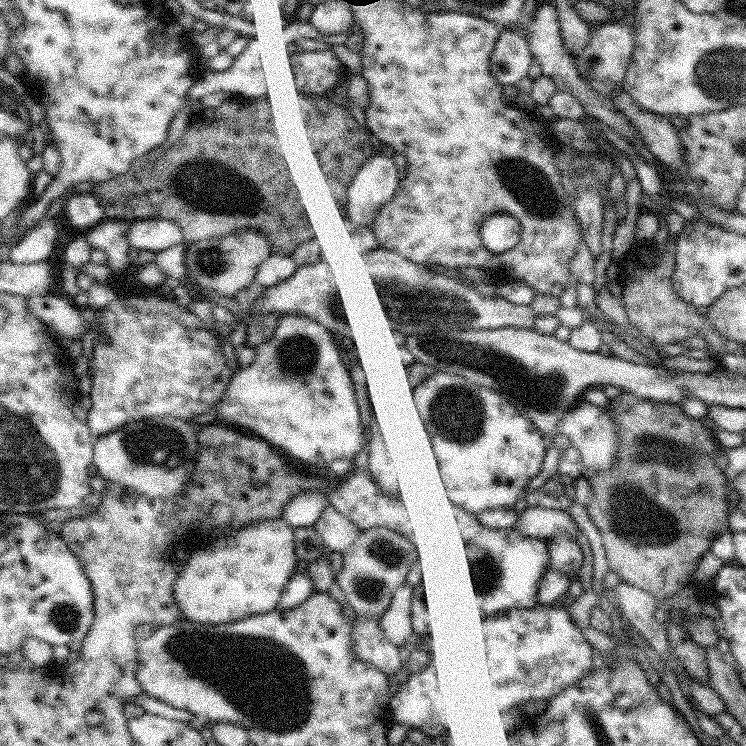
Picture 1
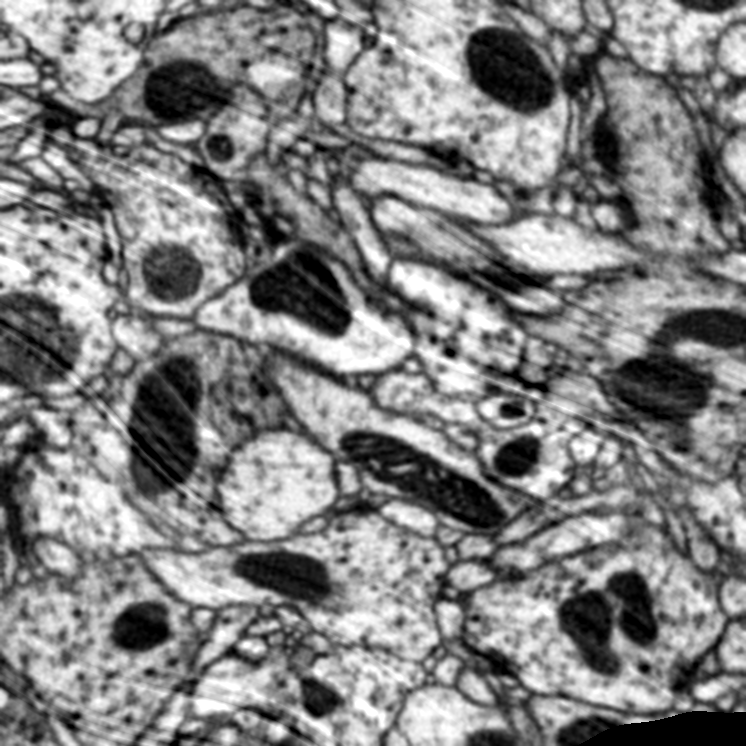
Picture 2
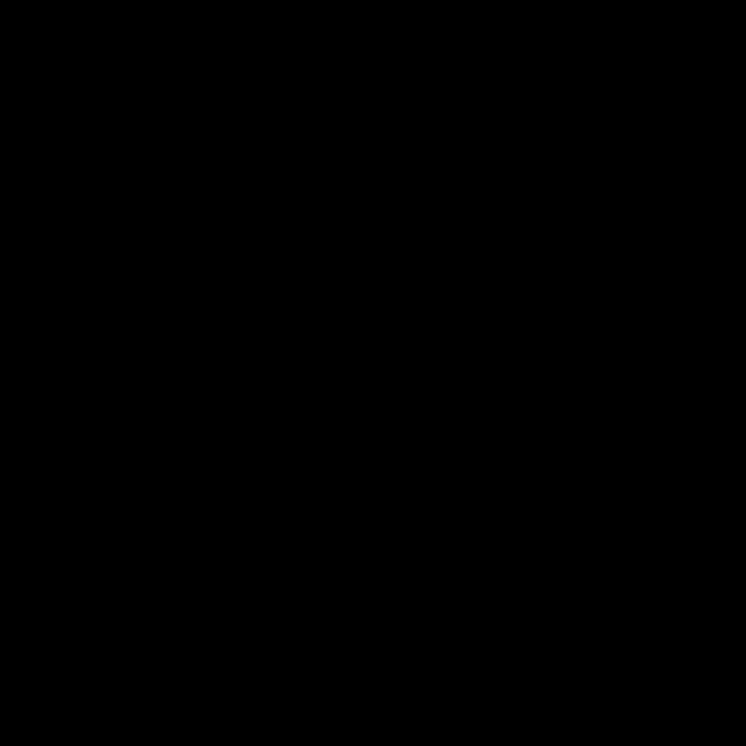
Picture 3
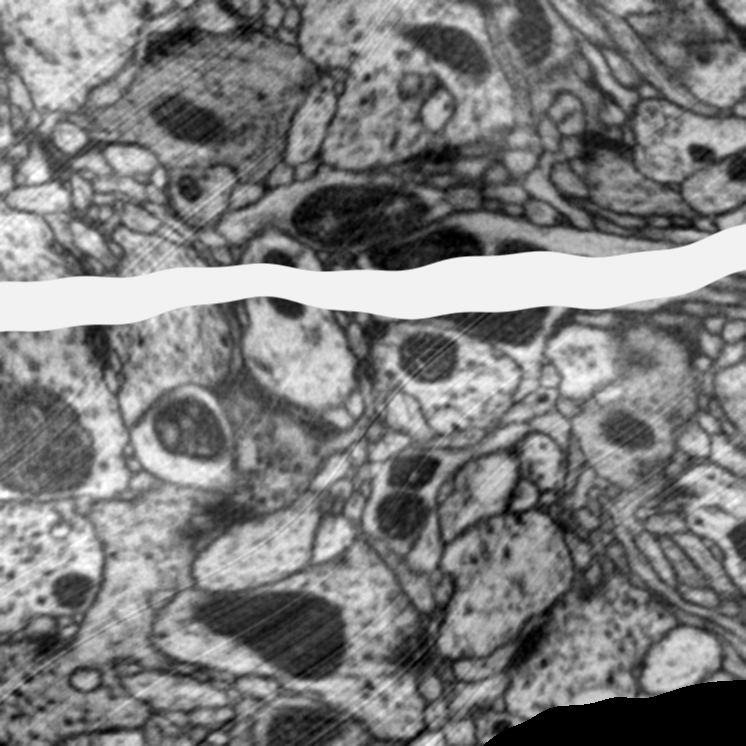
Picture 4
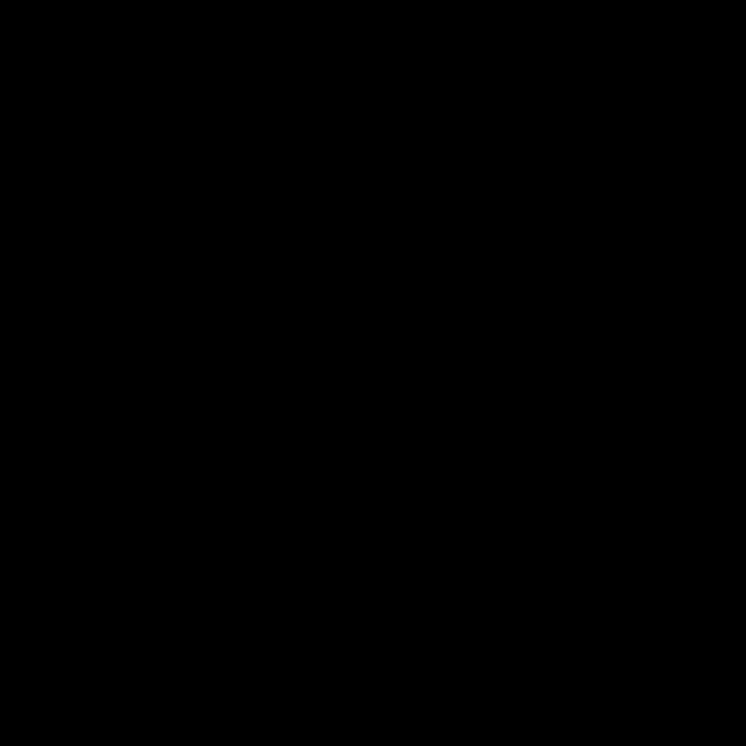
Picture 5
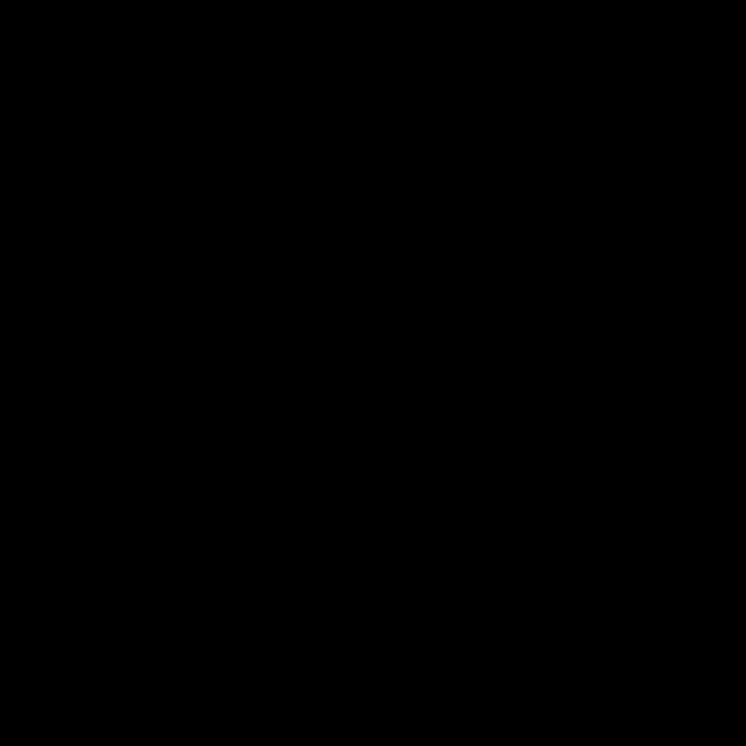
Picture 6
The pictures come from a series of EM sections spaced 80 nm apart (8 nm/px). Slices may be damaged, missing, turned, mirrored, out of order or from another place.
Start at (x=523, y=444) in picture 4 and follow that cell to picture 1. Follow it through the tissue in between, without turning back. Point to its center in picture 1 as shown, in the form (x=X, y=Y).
(x=566, y=557)

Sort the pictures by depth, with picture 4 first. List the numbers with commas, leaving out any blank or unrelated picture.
4, 1, 2

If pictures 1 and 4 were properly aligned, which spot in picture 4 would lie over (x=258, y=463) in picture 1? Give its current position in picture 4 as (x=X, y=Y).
(x=284, y=436)

